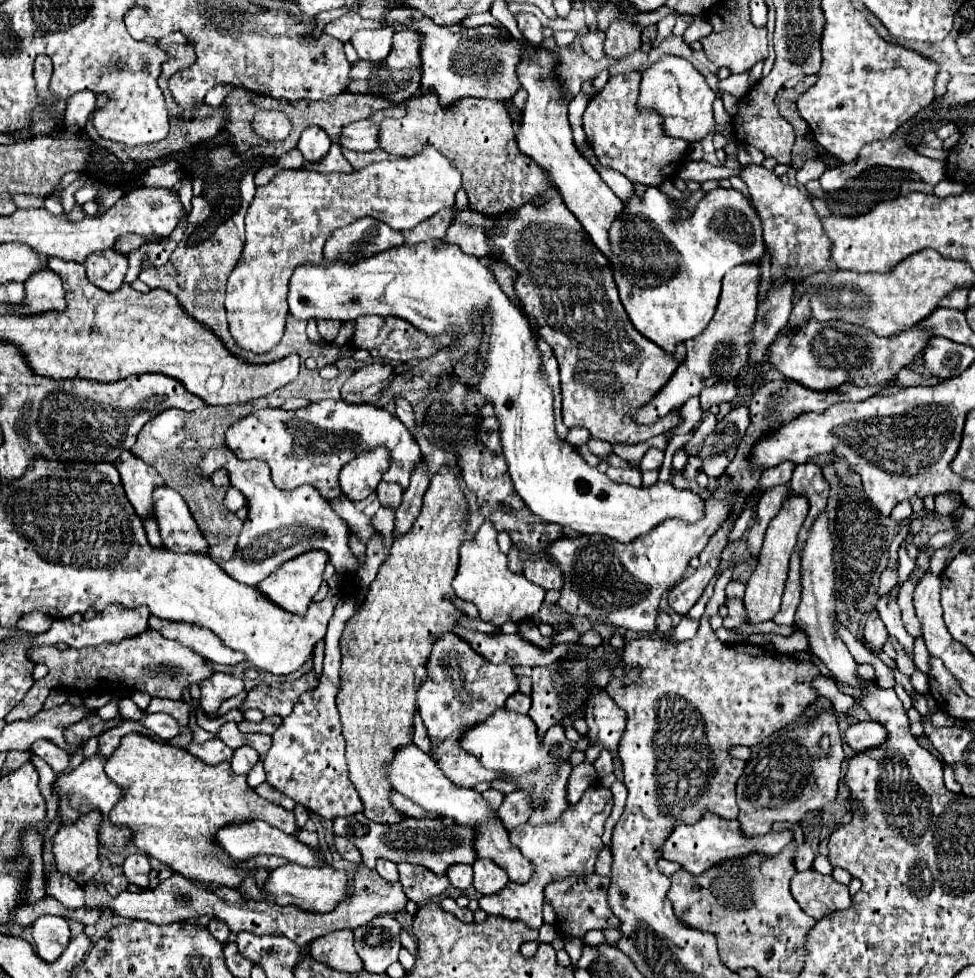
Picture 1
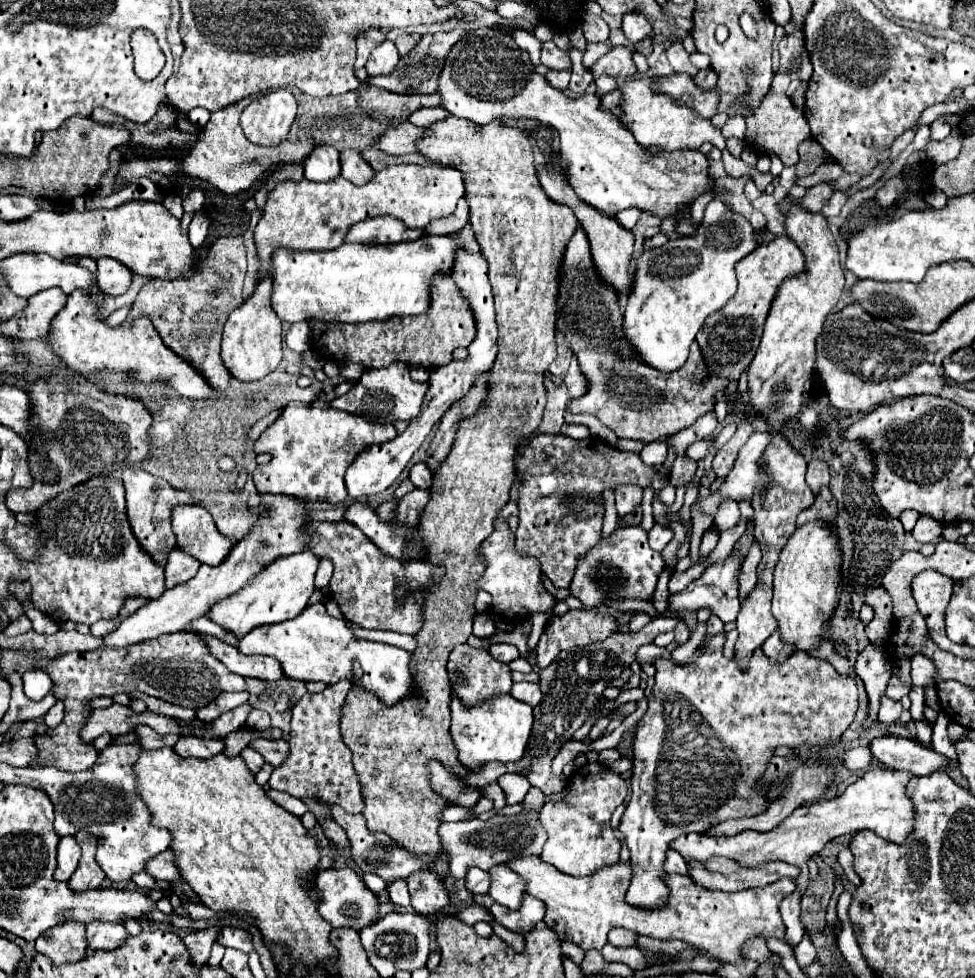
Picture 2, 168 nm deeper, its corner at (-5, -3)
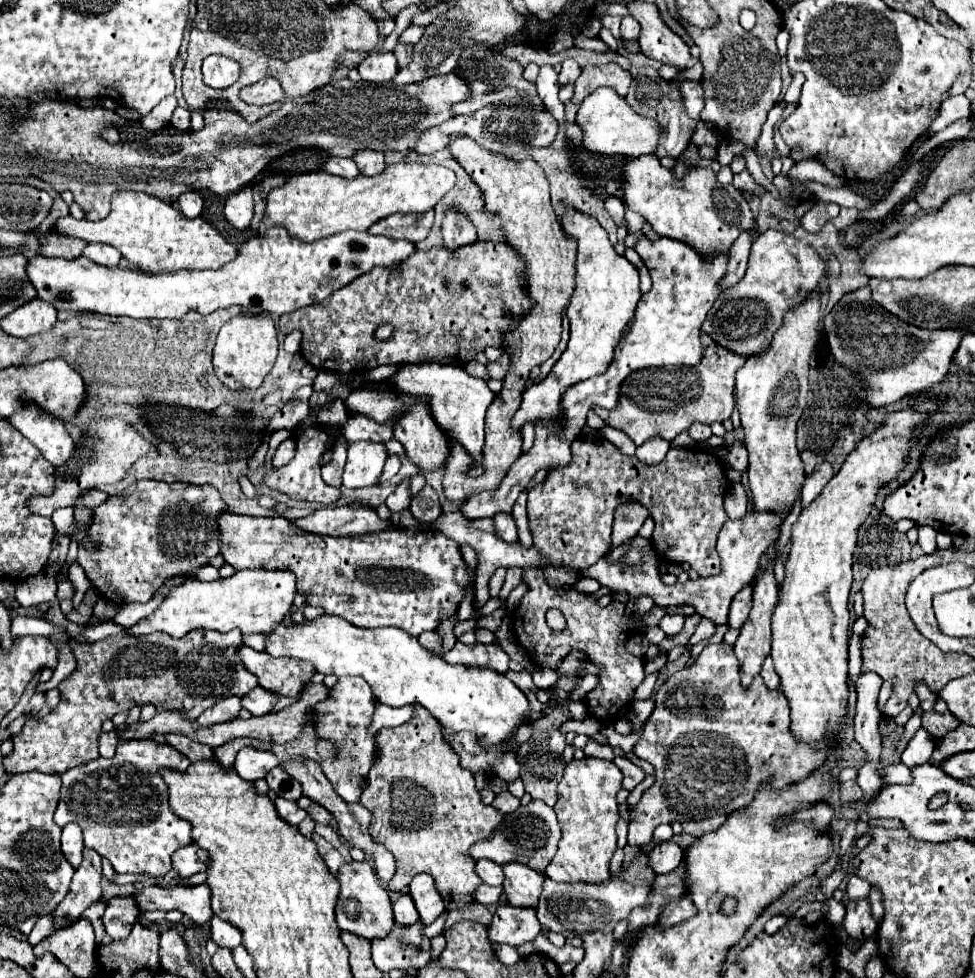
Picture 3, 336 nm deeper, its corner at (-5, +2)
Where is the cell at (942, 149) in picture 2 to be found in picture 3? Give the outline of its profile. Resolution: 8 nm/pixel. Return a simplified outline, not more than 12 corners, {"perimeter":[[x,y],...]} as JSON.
{"perimeter":[[816,201],[800,225],[818,233],[840,213],[836,203]]}

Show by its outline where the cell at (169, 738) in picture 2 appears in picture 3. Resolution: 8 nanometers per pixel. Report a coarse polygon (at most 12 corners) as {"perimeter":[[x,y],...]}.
{"perimeter":[[182,735],[166,737],[182,755],[196,761],[216,761],[208,745]]}

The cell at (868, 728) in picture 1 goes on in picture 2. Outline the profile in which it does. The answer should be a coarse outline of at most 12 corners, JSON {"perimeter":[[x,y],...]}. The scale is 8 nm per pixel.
{"perimeter":[[880,736],[872,756],[892,770],[932,774],[958,762],[910,738]]}

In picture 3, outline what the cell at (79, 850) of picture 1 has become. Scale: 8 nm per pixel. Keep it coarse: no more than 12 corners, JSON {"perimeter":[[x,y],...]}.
{"perimeter":[[84,849],[70,893],[52,911],[72,925],[102,897],[102,857]]}

